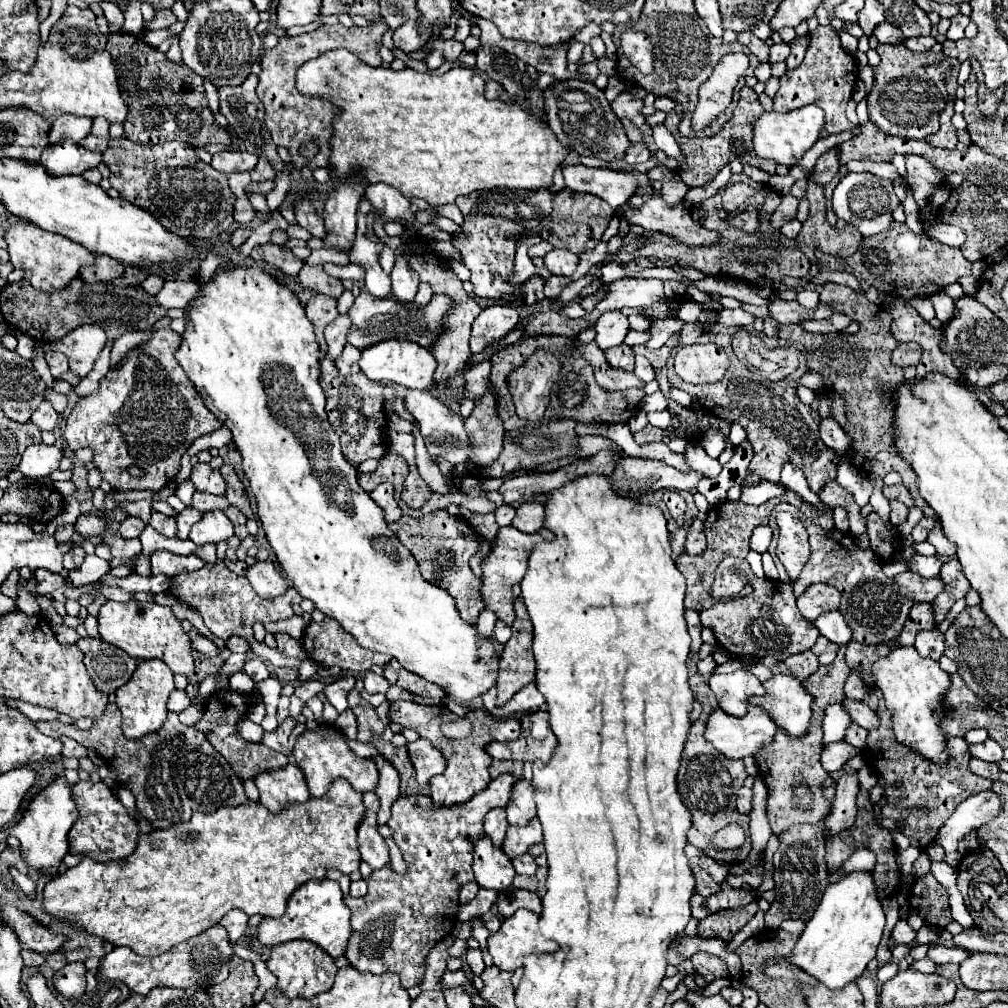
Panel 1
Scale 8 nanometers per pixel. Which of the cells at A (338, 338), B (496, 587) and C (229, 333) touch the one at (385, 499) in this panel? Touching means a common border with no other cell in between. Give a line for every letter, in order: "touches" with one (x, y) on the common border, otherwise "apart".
A: apart
B: apart
C: touches (380, 507)

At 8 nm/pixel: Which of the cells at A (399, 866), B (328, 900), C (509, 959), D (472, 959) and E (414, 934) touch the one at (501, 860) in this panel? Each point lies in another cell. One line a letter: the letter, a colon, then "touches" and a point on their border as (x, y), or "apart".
A: apart
B: apart
C: apart
D: apart
E: touches (473, 857)

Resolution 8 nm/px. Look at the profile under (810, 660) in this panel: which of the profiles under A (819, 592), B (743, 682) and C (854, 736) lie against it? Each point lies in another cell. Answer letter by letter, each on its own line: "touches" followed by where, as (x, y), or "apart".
A: apart
B: apart
C: apart

